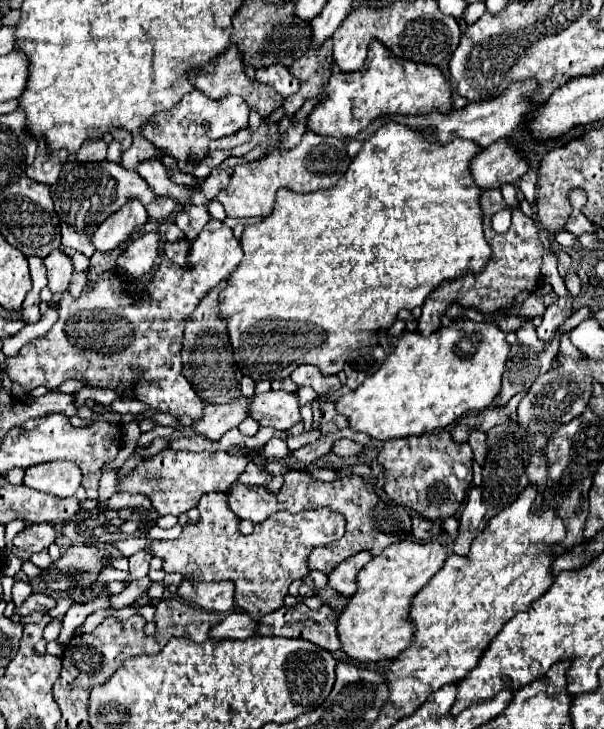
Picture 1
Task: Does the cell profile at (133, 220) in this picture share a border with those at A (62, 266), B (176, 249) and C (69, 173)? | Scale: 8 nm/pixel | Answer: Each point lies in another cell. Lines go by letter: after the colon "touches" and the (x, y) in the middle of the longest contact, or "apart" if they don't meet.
A: apart
B: apart
C: touches (111, 215)

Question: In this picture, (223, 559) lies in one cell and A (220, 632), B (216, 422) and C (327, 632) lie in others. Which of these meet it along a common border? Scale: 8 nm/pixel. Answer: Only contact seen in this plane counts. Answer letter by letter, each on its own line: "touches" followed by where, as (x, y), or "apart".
A: touches (249, 615)
B: apart
C: touches (270, 612)

